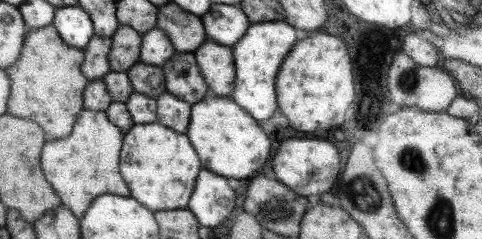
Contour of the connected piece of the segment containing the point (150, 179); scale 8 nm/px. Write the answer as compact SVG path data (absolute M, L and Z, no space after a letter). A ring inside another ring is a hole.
M162 123L134 124L127 131L127 142L123 142L123 162L119 162L119 170L123 170L123 178L127 178L127 186L131 186L131 196L139 198L147 210L187 208L189 194L193 192L197 172L201 169L200 160L193 150L185 134L177 134Z

